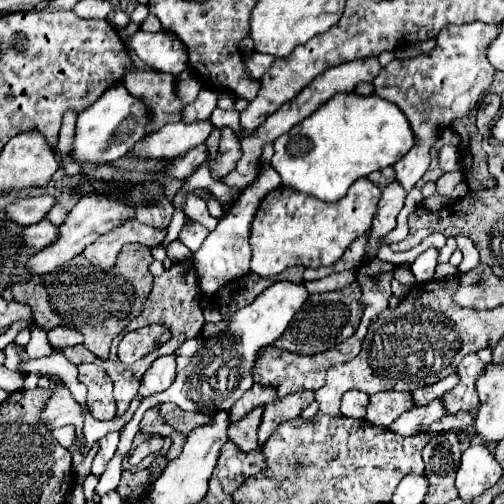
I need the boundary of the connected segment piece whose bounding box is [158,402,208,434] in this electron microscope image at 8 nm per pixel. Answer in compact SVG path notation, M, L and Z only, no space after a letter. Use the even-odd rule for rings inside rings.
M164 402L158 408L160 408L160 416L166 420L166 424L170 424L174 430L178 430L182 434L188 434L192 428L196 428L196 426L204 424L204 420L208 420L208 416L184 412L172 402Z

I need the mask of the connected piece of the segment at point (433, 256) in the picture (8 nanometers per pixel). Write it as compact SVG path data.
M428 248L410 264L410 268L418 282L428 282L434 278L436 264L438 264L438 248Z

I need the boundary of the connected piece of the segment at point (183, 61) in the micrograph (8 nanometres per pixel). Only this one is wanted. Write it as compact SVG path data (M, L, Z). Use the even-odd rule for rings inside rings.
M136 30L128 36L126 46L150 68L178 76L188 68L188 56L182 40L168 30L144 32Z

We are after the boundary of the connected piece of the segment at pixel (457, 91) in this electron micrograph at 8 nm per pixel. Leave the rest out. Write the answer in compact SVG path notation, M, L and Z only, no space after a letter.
M470 22L462 26L444 26L436 36L436 46L428 54L408 60L392 60L376 76L376 94L394 102L408 118L414 132L412 150L396 164L396 180L410 190L424 176L430 166L430 148L440 140L442 130L454 120L466 118L488 92L496 68L486 58L486 52L500 34L502 24Z

